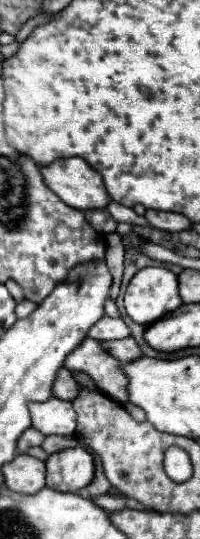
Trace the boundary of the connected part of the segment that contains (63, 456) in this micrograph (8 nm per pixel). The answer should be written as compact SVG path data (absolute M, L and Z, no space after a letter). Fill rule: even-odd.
M84 447L64 449L46 459L46 485L74 493L94 479L94 457Z

